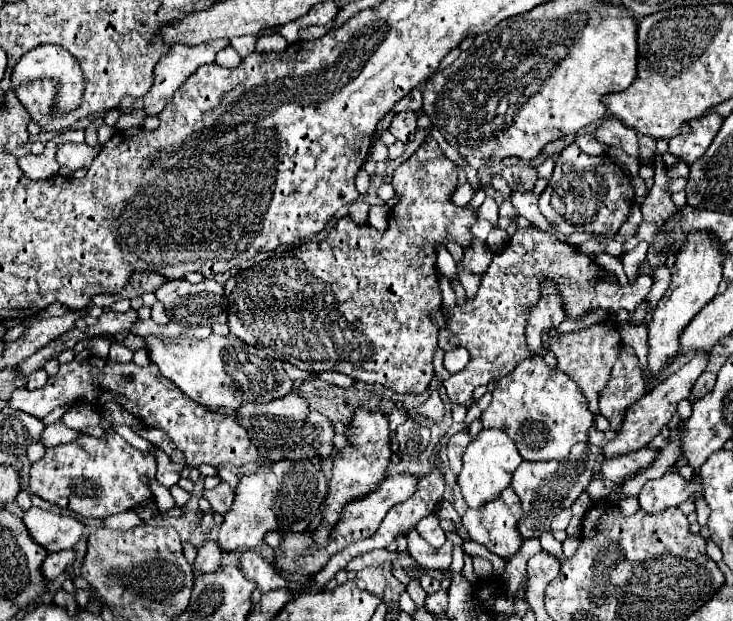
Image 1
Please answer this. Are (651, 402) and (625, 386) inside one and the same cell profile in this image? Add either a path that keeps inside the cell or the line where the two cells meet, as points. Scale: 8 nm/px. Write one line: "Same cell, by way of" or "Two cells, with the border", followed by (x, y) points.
Two cells, with the border (616, 432), (622, 426), (622, 421), (628, 407), (631, 407), (632, 403), (641, 399), (648, 389)

